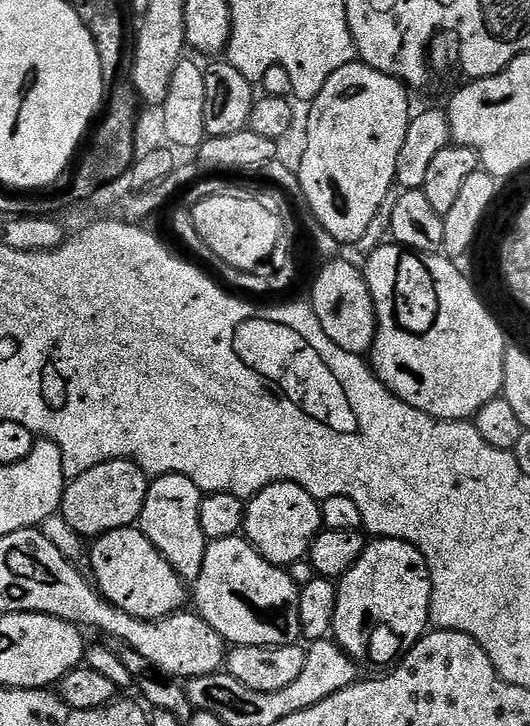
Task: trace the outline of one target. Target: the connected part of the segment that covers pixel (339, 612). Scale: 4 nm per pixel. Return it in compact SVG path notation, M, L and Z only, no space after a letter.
M373 539L365 547L362 558L358 558L352 569L340 577L336 589L338 606L334 606L332 636L340 645L340 649L356 661L357 665L391 665L397 658L403 657L404 653L413 648L429 631L432 579L426 558L410 542Z

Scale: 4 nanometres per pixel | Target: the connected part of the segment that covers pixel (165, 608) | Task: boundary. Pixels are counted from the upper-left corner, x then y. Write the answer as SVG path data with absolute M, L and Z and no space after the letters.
M139 527L110 530L104 536L95 537L93 544L96 545L92 548L90 576L100 595L109 604L113 604L118 610L126 610L126 614L139 620L161 620L185 607L184 599L187 596L189 599L190 596L189 589L188 592L184 589L187 588L185 581L181 580L180 575L174 570L174 566L170 566L170 562L166 562L166 558L162 558L160 551L152 545L150 538L146 538L146 534L140 532Z

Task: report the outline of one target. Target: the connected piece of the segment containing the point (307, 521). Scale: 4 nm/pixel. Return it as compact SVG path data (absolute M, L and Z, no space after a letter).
M278 482L261 490L247 501L244 509L243 535L253 544L262 558L271 564L287 566L305 559L311 553L316 536L322 531L321 501L316 500L302 486Z

